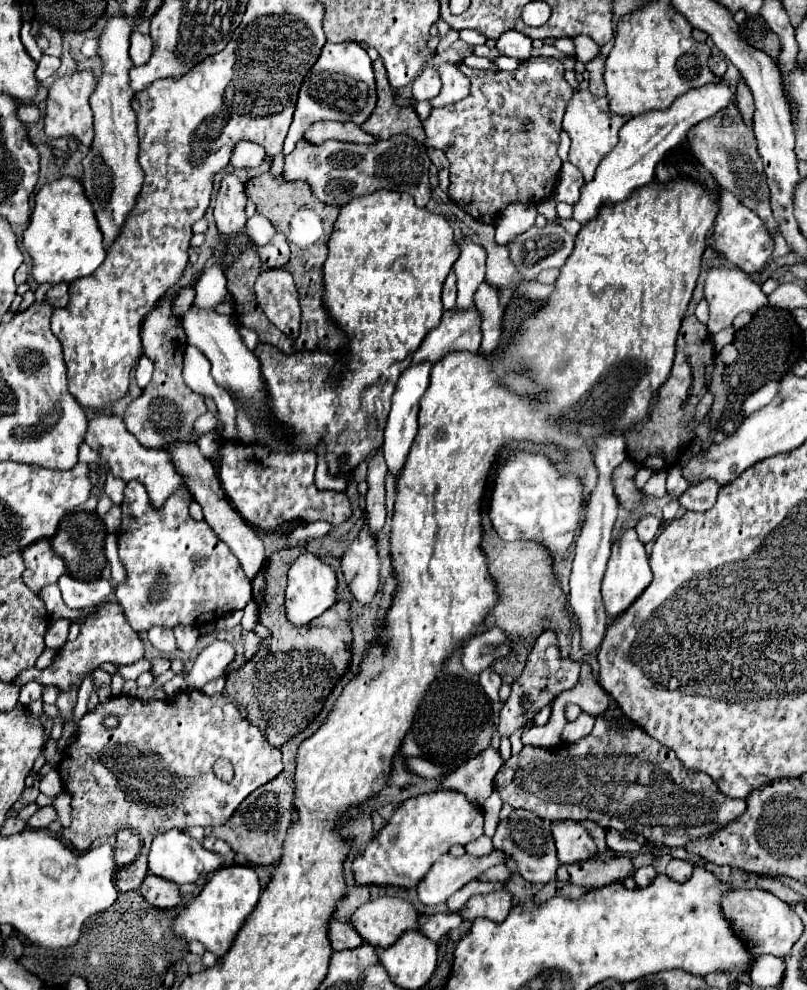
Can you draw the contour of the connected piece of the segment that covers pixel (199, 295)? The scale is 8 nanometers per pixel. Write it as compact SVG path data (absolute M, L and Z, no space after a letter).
M214 261L204 271L204 275L198 279L194 289L196 289L196 299L194 299L196 307L206 305L210 309L216 309L216 305L228 297L226 277L222 273L222 267L218 267L218 261Z

